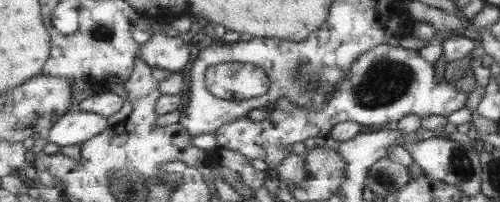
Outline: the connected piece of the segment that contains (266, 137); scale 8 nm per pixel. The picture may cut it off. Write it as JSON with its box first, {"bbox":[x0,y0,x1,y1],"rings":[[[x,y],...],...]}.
{"bbox":[215,44,468,169],"rings":[[[384,44],[368,51],[353,64],[346,79],[339,84],[331,100],[320,111],[299,107],[286,114],[278,108],[270,109],[270,117],[263,122],[252,122],[244,117],[222,126],[215,134],[219,147],[239,151],[248,159],[262,159],[269,169],[276,169],[290,154],[291,147],[305,143],[312,137],[324,137],[339,123],[358,122],[362,125],[384,125],[400,121],[408,115],[426,119],[432,115],[450,117],[463,110],[468,103],[468,92],[461,92],[456,81],[448,82],[443,77],[436,79],[436,69],[421,57],[419,50],[405,49]]]}

